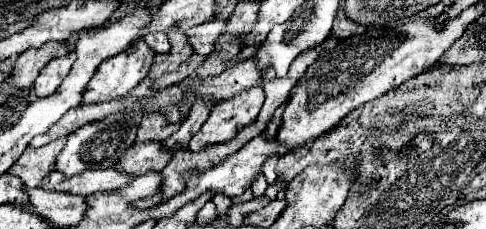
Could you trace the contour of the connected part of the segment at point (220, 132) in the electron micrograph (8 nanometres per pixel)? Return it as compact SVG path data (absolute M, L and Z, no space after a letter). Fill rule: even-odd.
M251 87L249 91L241 91L241 95L235 95L233 99L225 99L225 103L217 103L211 109L205 125L189 141L189 149L201 151L205 145L229 141L237 133L239 125L249 125L255 121L263 99L263 87Z

